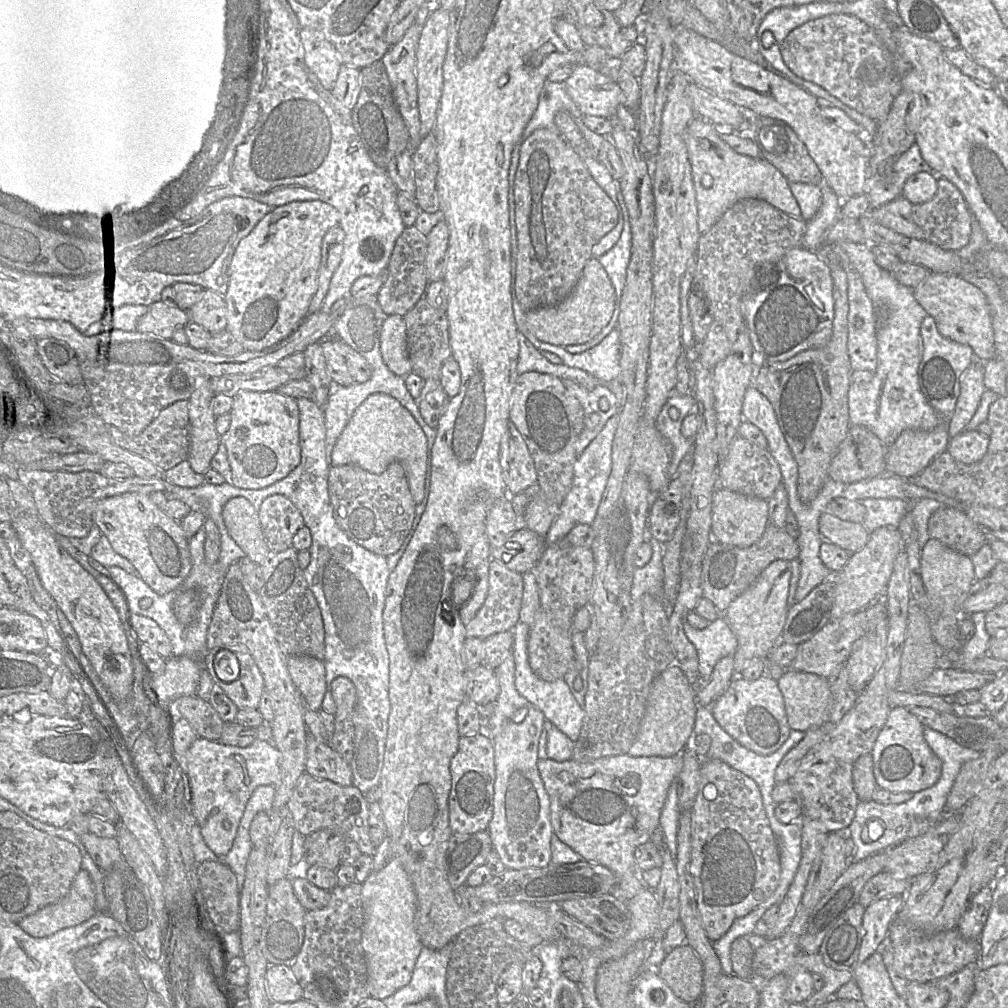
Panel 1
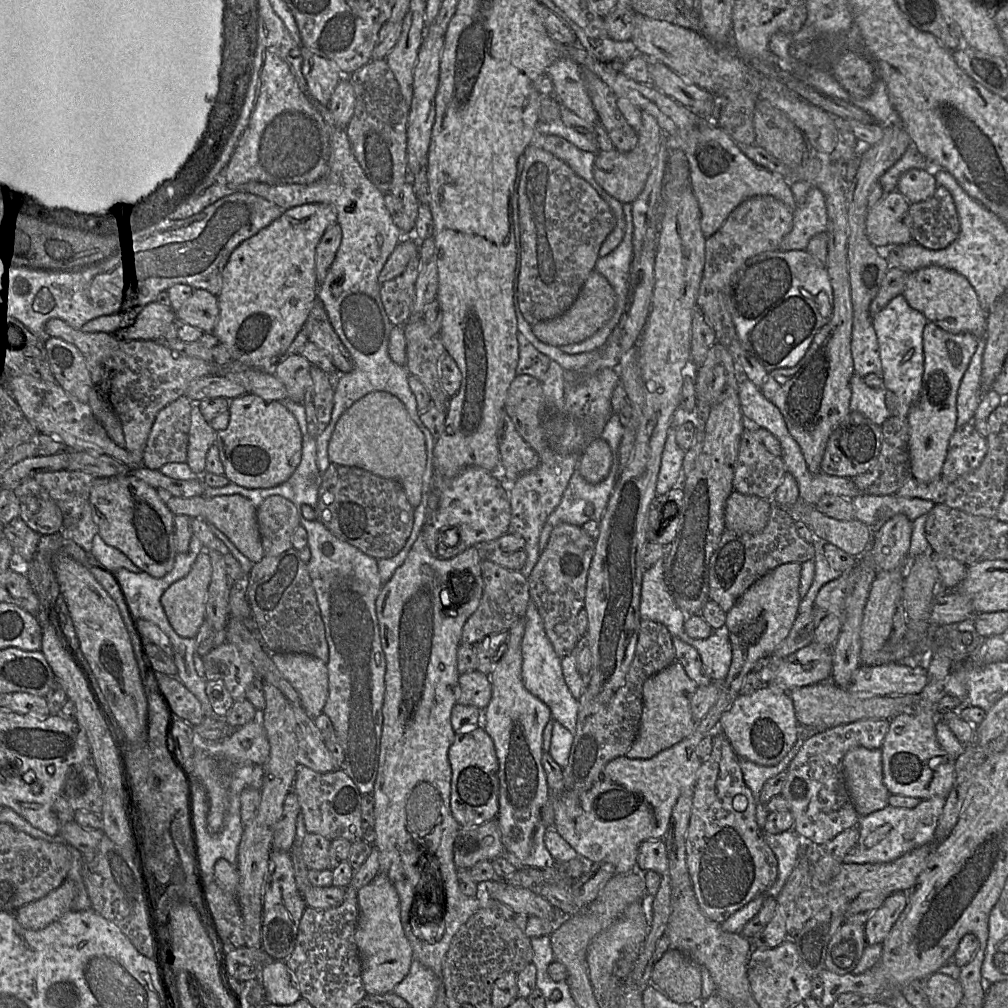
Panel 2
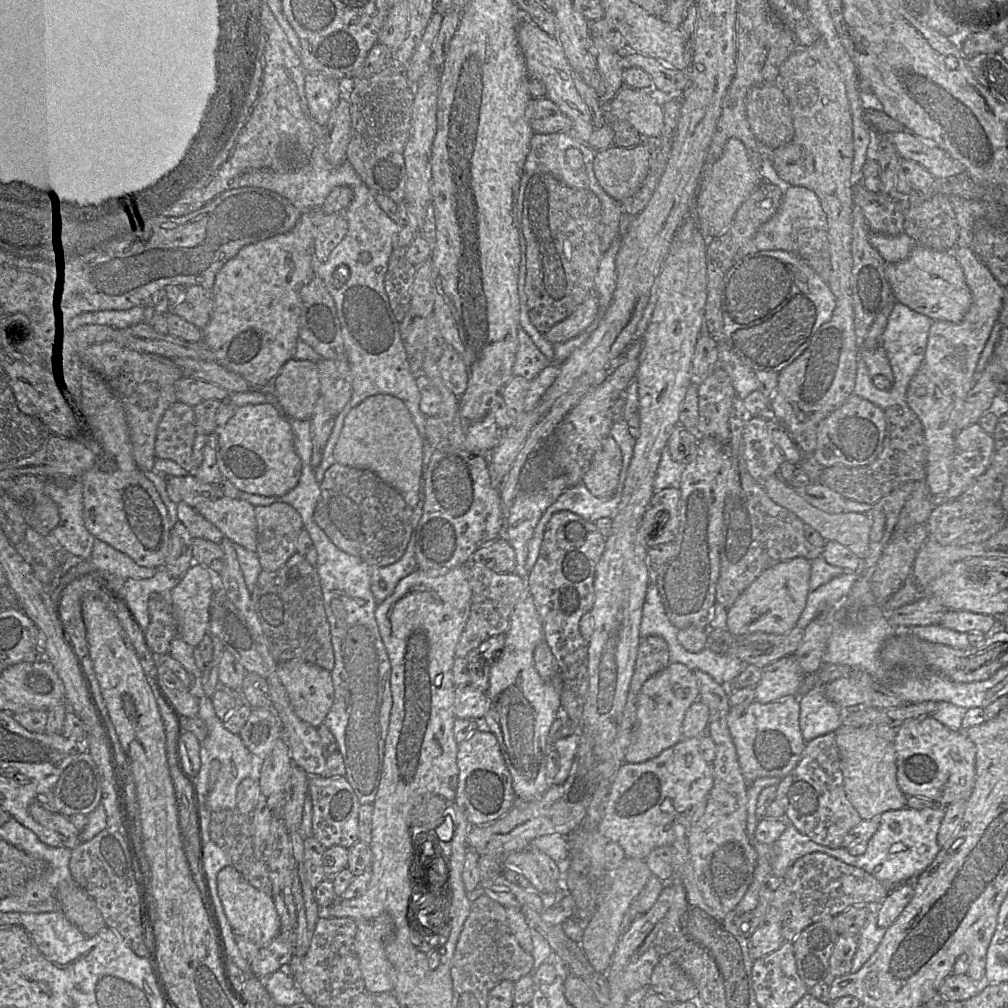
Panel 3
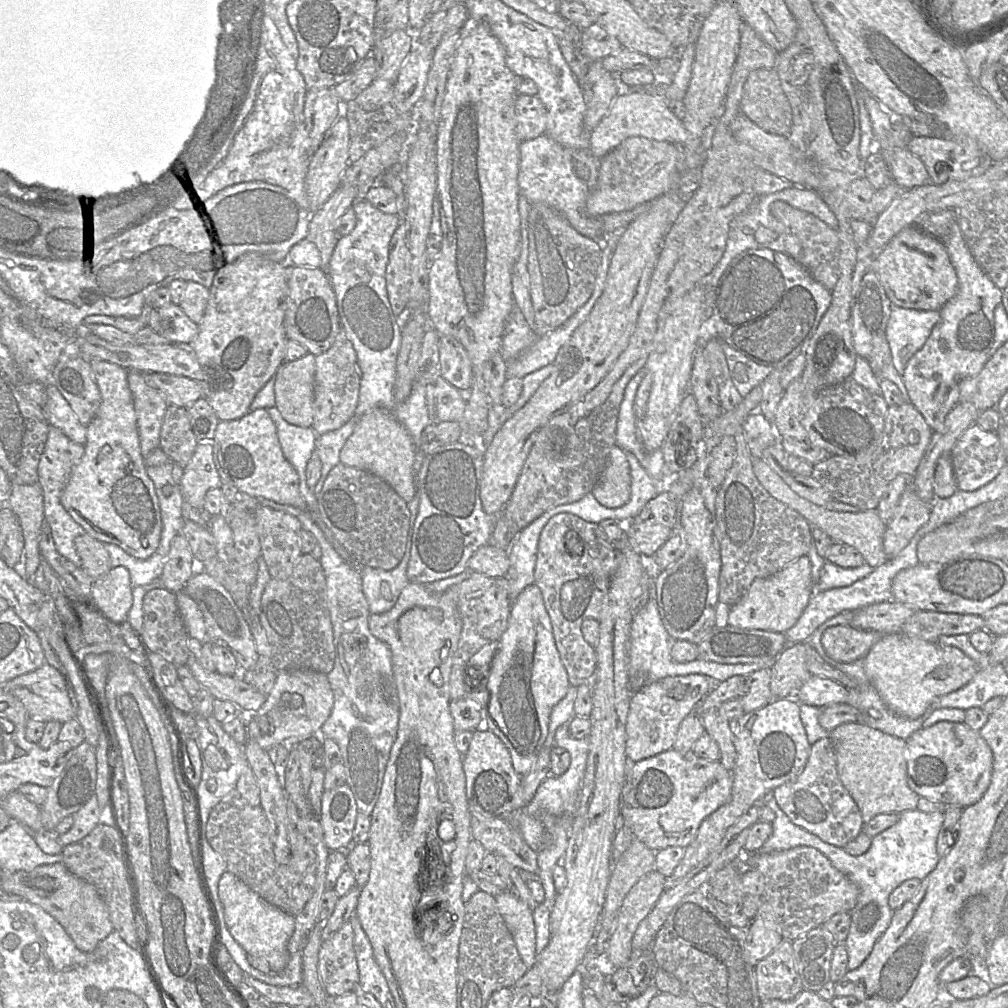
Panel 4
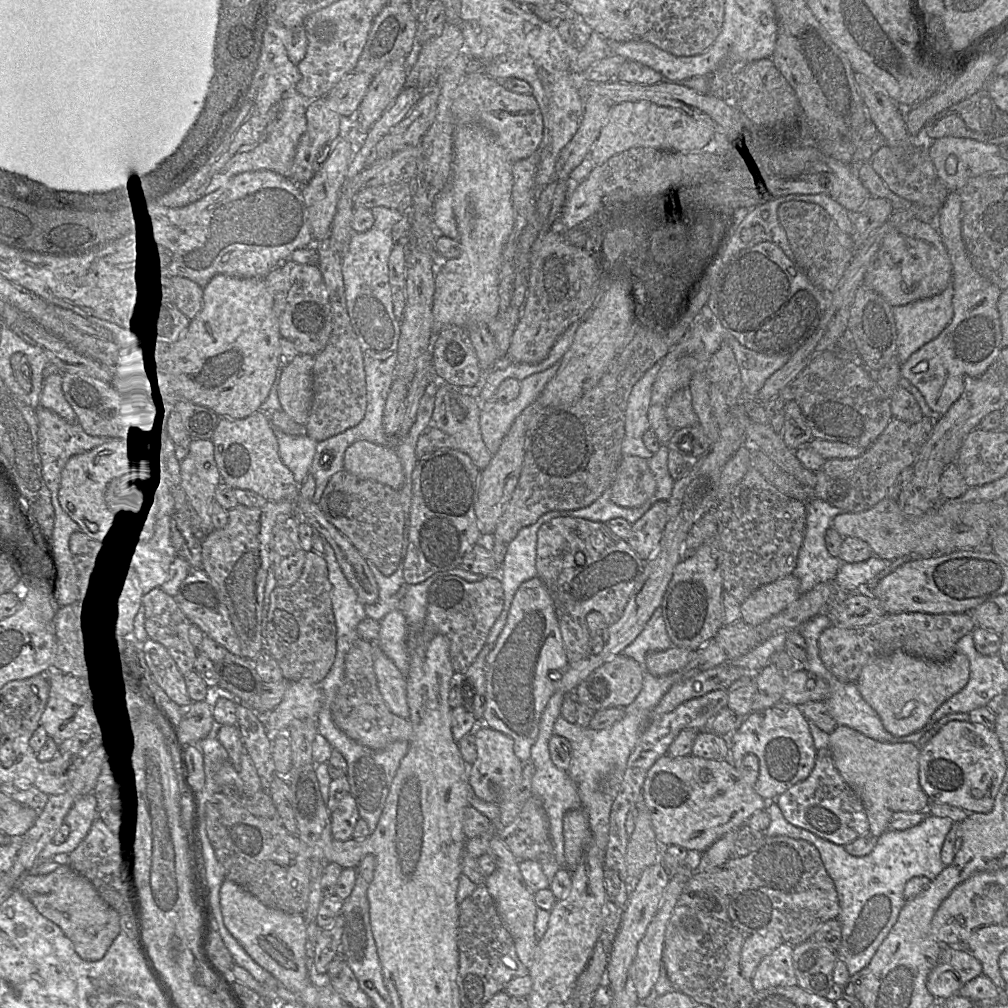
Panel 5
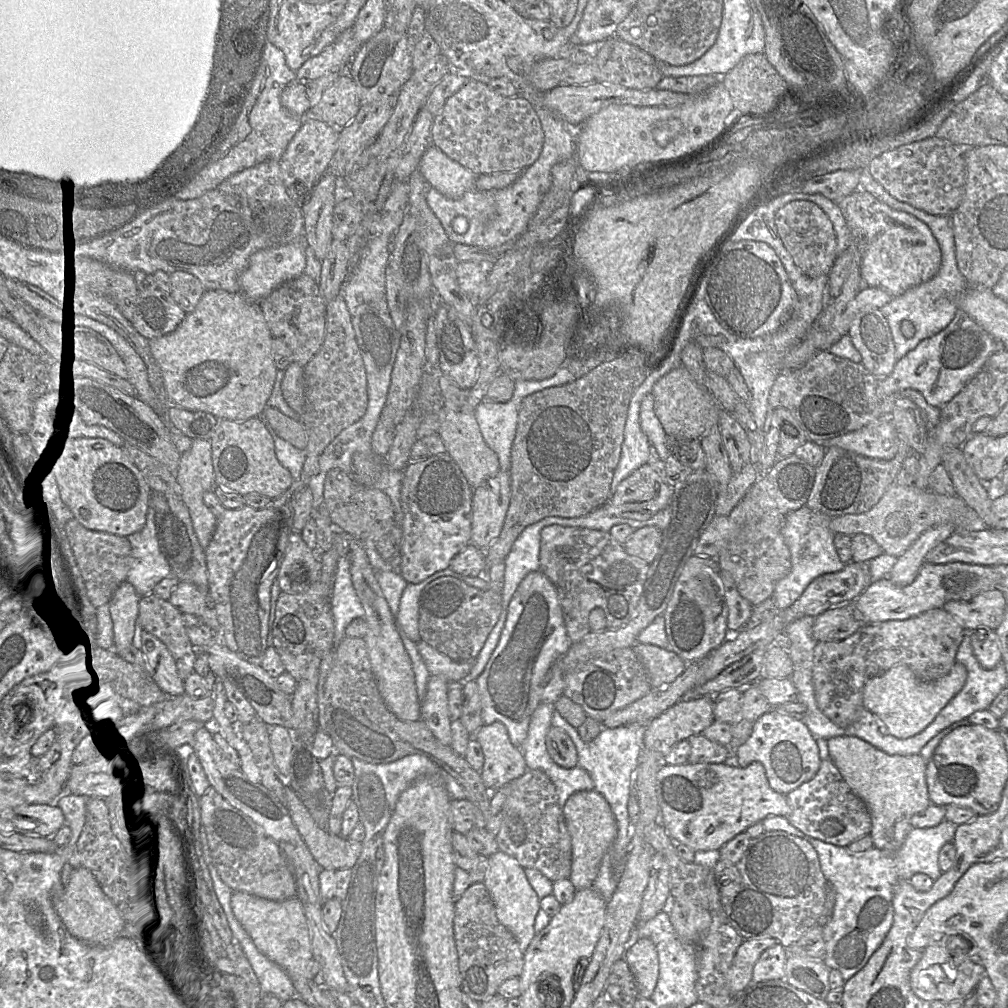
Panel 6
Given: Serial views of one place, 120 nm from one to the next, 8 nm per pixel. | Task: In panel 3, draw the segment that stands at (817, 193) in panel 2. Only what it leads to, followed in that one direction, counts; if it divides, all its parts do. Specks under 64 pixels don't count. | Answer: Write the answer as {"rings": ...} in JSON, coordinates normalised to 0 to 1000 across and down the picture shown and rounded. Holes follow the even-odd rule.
{"rings":[[[781,185],[777,189],[776,198],[771,210],[734,247],[734,255],[761,248],[790,250],[790,236],[794,228],[801,226],[820,228],[820,225],[820,215],[811,193],[799,186]]]}

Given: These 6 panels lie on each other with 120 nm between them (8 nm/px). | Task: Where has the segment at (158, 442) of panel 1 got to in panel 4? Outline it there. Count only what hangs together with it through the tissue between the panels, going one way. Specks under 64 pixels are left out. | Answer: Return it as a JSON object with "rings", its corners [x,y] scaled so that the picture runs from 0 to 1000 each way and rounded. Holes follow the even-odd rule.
{"rings":[[[168,402],[160,423],[158,443],[172,458],[184,464],[196,439],[189,424],[187,404]]]}

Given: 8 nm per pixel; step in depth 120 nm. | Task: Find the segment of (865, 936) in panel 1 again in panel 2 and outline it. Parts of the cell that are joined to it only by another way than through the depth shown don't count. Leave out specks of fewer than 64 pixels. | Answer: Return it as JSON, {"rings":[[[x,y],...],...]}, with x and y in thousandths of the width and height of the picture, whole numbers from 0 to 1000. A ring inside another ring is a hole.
{"rings":[[[891,884],[880,889],[876,897],[857,917],[859,937],[875,936],[901,895],[900,884]]]}

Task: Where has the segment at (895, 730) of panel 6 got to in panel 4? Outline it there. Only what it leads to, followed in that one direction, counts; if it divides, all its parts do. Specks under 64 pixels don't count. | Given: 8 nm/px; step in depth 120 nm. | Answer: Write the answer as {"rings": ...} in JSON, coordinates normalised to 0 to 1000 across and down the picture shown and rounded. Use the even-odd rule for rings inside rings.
{"rings":[[[888,627],[876,629],[863,643],[857,652],[857,666],[884,705],[907,713],[916,709],[930,691],[959,679],[969,668],[970,662],[949,642]]]}

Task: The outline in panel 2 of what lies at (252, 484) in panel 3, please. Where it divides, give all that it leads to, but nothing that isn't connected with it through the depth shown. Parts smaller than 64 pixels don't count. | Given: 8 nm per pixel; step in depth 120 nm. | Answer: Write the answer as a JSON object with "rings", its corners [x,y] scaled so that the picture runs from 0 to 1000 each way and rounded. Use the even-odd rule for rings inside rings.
{"rings":[[[298,350],[284,351],[271,364],[272,372],[281,380],[286,395],[301,400],[308,382],[310,361]],[[244,390],[228,397],[226,407],[228,409],[227,421],[224,426],[215,428],[215,436],[212,440],[215,441],[217,445],[218,456],[222,463],[222,471],[228,478],[247,485],[270,484],[285,477],[292,469],[300,455],[300,430],[296,418],[292,412],[282,403],[279,398],[263,397],[254,391],[248,390]]]}

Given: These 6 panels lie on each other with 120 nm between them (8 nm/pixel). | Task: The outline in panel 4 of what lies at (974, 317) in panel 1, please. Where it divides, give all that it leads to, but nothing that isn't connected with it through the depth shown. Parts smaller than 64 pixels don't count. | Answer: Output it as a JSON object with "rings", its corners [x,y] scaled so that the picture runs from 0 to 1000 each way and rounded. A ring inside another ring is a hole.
{"rings":[[[910,224],[896,227],[869,251],[868,268],[884,301],[892,305],[909,308],[933,308],[949,290],[949,273],[937,240],[917,231]]]}

